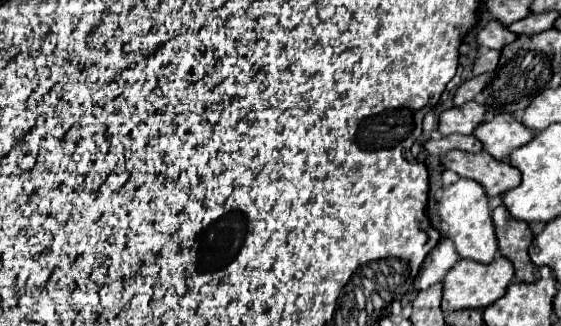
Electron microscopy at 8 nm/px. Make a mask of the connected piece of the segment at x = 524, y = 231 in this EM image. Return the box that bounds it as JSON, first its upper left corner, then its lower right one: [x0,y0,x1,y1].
[493,205,537,283]

